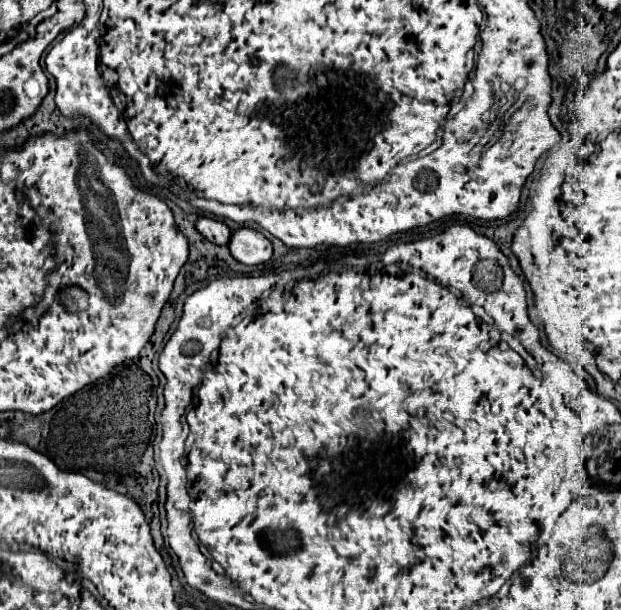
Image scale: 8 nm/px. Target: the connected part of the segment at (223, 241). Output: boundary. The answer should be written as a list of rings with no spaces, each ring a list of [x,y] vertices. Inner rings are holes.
[[[200,218],[198,224],[196,224],[196,230],[198,230],[206,240],[210,240],[210,242],[214,242],[214,244],[218,244],[218,246],[226,246],[228,240],[230,240],[230,236],[232,236],[230,228],[228,228],[224,222],[212,220],[212,218]]]

